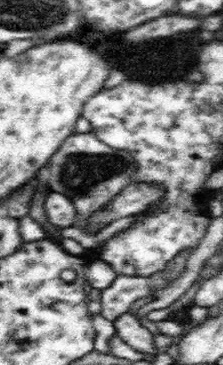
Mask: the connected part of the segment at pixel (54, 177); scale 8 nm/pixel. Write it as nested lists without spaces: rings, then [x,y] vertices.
[[[92,132],[71,134],[57,150],[57,154],[49,159],[49,184],[51,190],[65,195],[77,211],[75,226],[85,226],[85,218],[89,214],[97,214],[107,208],[116,194],[136,182],[137,161],[126,150],[115,150],[101,142]]]

